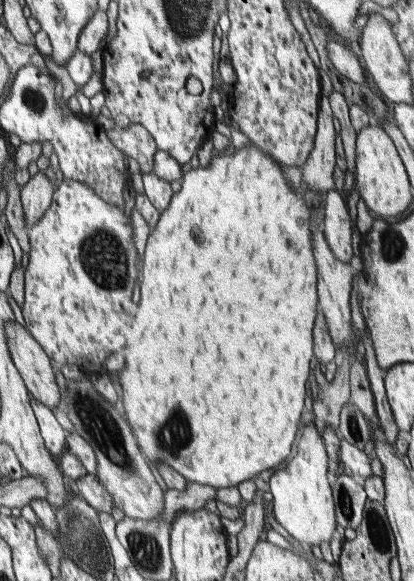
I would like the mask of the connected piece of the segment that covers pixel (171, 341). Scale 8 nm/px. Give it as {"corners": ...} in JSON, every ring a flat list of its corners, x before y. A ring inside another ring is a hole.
{"corners":[[255,147,235,149,229,157,223,155,219,159,211,159,209,167,193,167,183,175,179,181,181,189,171,195,171,201,167,209,159,215,157,225,151,229,149,239,145,243,143,255,139,255,139,273,135,279,135,285,131,289,129,299,123,291,103,291,97,289,97,297,91,299,91,315,105,315,105,325,111,335,121,335,127,343,123,349,117,349,113,353,119,353,125,363,121,371,115,371,121,393,117,393,117,407,121,401,123,417,127,423,131,423,131,431,139,435,139,447,147,461,157,465,167,465,173,471,177,471,181,477,187,479,187,483,201,483,215,489,229,489,237,487,243,481,249,481,257,477,265,469,279,467,291,451,291,443,297,433,299,413,303,407,305,397,305,379,309,373,309,361,315,361,313,357,313,321,317,311,317,277,315,277,315,263,311,257,311,231,309,231,309,211,301,201,299,191,293,193,287,189,285,181,281,179,281,171,277,167,277,161,271,159,271,155,261,153]]}

